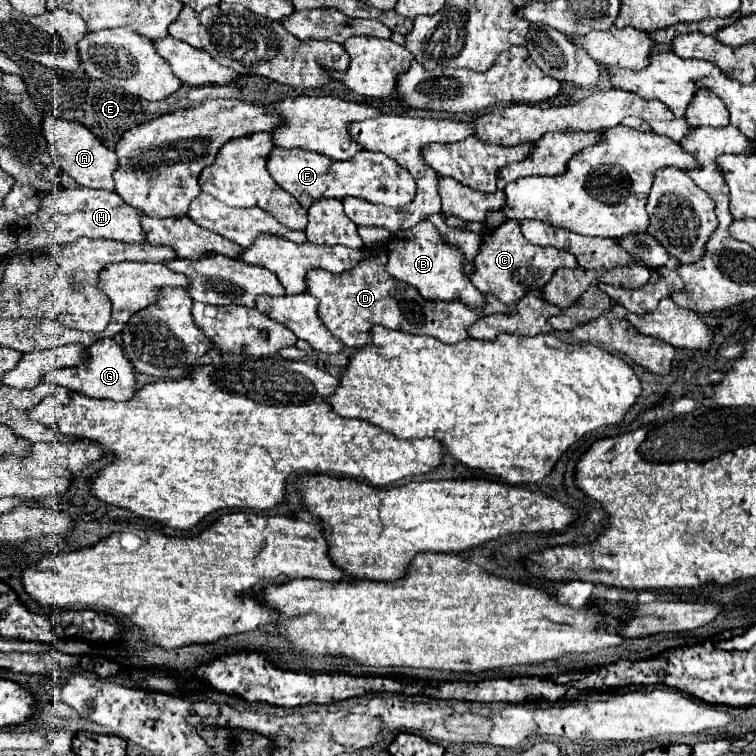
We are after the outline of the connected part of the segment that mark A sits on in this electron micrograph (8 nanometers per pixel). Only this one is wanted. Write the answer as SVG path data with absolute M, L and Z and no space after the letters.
M45 117L45 135L49 141L49 155L59 163L65 175L73 177L79 185L91 187L91 189L107 189L115 191L113 187L113 171L117 169L117 155L103 147L103 143L83 125L63 121L57 117Z

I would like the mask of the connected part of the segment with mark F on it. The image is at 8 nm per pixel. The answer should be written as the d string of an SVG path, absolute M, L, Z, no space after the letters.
M275 147L267 159L267 169L277 185L281 185L287 193L291 193L303 209L309 209L317 199L345 199L357 197L369 203L381 203L389 207L403 207L415 197L415 181L399 167L393 159L383 153L359 151L349 161L333 161L325 155L305 151L305 149L281 149Z

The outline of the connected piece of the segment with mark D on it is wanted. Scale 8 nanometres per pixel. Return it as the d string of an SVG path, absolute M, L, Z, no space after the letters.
M375 253L373 257L359 263L355 269L345 271L341 275L333 275L329 271L309 271L307 275L307 289L319 303L319 317L329 327L329 331L341 339L347 347L363 347L369 343L369 331L373 325L385 325L389 329L399 329L413 335L431 335L447 345L455 345L463 339L469 339L467 327L473 325L477 319L493 313L509 313L509 307L493 295L485 295L485 307L469 307L455 301L433 303L423 299L419 291L407 283L393 279L387 271L387 255Z

